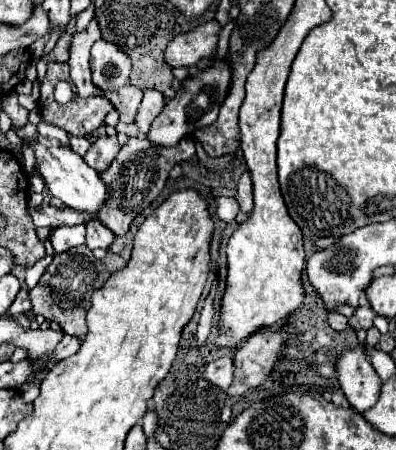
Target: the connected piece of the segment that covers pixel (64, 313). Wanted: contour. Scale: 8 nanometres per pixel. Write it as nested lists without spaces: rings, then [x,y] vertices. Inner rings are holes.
[[[86,245],[72,247],[60,255],[56,255],[56,307],[48,307],[54,299],[54,291],[50,287],[52,273],[46,271],[40,279],[40,283],[30,289],[30,299],[32,299],[32,309],[36,315],[44,315],[50,321],[56,321],[62,325],[64,333],[84,337],[88,331],[86,325],[86,311],[90,309],[90,297],[96,289],[102,287],[102,281],[106,281],[112,273],[122,271],[126,267],[126,261],[120,255],[108,255],[104,261],[94,259],[92,251]],[[102,263],[104,263],[104,273],[102,273]]]

